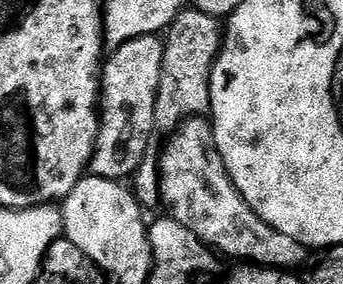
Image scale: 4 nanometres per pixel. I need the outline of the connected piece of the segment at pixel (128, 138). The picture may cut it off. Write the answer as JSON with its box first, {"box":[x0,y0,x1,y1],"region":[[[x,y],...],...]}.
{"box":[90,35,164,182],"region":[[[158,35],[142,36],[125,42],[106,57],[101,73],[99,137],[95,143],[95,153],[91,156],[90,175],[104,176],[106,180],[123,182],[134,177],[136,170],[143,165],[144,160],[148,159],[150,152],[147,151],[151,148],[151,135],[156,135],[157,132],[155,103],[163,73],[163,45],[164,41]]]}

